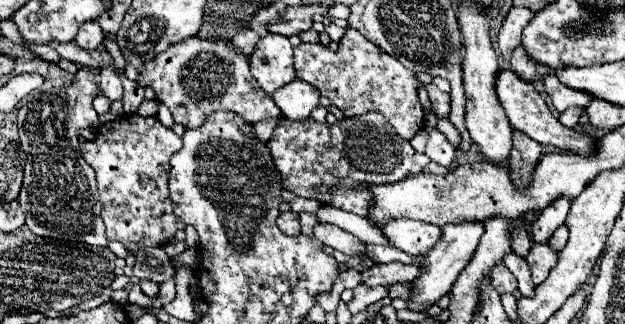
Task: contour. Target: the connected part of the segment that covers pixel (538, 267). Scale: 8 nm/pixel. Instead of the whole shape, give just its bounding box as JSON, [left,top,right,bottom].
[526,242,558,284]

